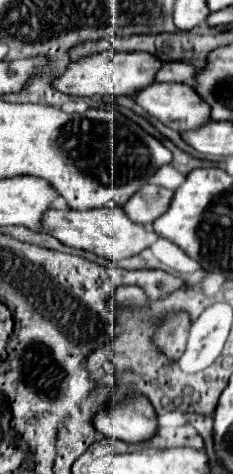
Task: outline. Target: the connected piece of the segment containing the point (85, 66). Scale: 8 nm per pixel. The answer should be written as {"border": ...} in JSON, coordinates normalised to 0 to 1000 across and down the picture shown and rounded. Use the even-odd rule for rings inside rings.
{"border":[[[438,110],[412,118],[378,118],[343,131],[309,131],[266,165],[232,173],[232,181],[300,203],[575,203],[627,181],[670,173],[670,152],[712,131],[635,110]]]}

